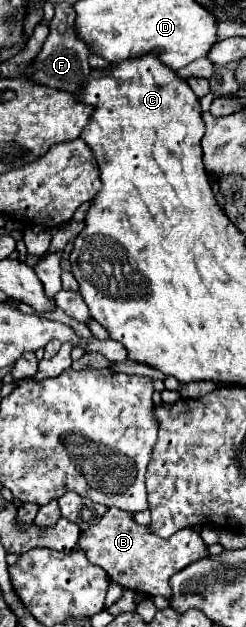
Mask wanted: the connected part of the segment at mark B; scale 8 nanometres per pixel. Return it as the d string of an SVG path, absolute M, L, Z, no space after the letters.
M109 507L97 525L81 533L79 547L87 553L93 565L103 567L111 581L119 583L121 587L149 597L163 595L167 599L171 597L169 579L175 575L175 571L181 571L191 563L209 557L207 545L193 527L177 531L171 539L161 539L147 525L139 525L133 519L133 513L121 511L117 507Z

